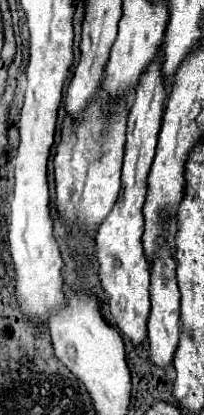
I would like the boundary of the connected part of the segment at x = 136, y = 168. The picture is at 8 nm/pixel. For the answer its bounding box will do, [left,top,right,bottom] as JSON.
[96,57,166,345]

